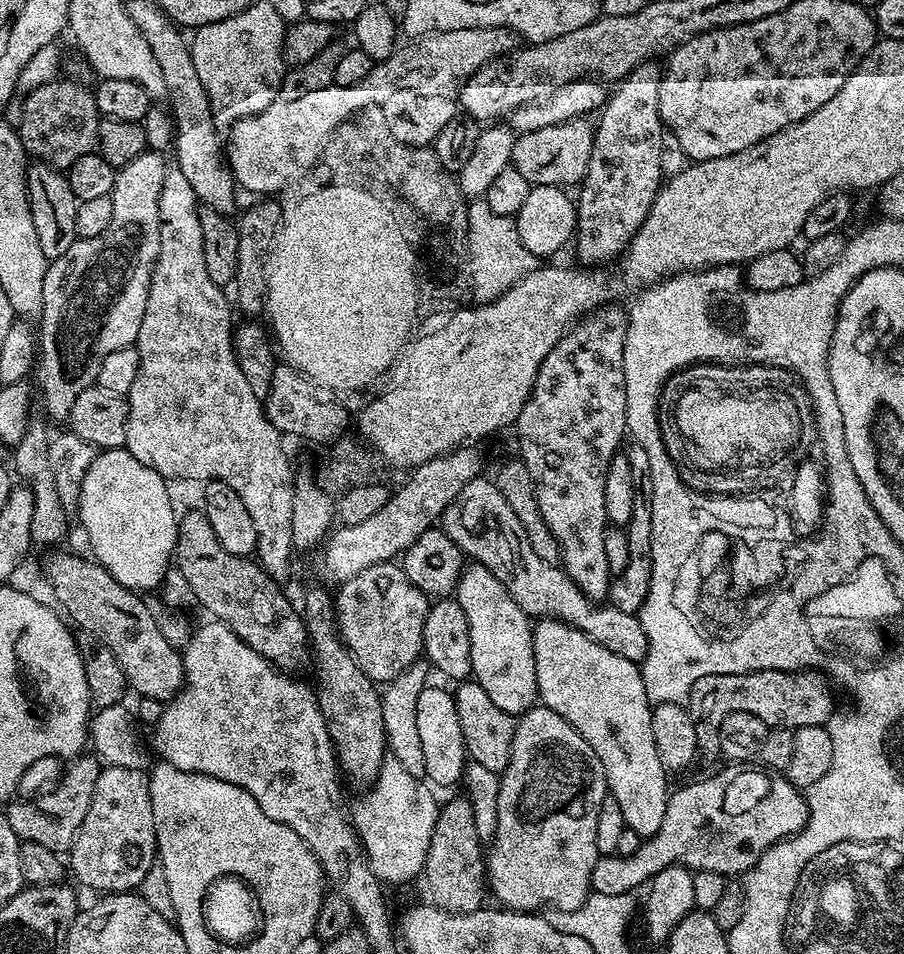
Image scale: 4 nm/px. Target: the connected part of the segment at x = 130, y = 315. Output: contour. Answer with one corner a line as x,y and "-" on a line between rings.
146,150
134,162
130,162
124,168
119,169
116,174
116,185
112,188
112,201
114,202
114,218
102,234
94,234
94,238
78,238
62,258
51,261
45,274
45,282
42,289
42,306
38,326
40,326
40,338
38,337
38,368
40,364
40,396
44,399
44,408
48,411
48,416
52,420
67,421
70,410
74,406
74,398
81,388
90,388
96,383
96,375
100,369
102,358
106,354
114,354
114,350
131,348
135,345
138,330
142,324
142,314
146,308
146,298
148,297
148,282
150,279
150,264
154,253
160,249
160,211
158,202
162,192
162,182
166,171
165,157
161,153

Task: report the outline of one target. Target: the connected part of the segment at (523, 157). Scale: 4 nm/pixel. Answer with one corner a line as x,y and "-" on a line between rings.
584,118
567,120
554,126
542,126
542,130
521,132
512,146
511,167
526,178
529,186
566,184
579,185
588,174
588,163
592,153
591,123

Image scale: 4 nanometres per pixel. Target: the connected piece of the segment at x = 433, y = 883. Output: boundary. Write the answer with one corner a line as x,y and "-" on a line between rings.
458,800
444,805
437,813
434,834
431,836
430,850
423,870
424,879
428,882
429,901
433,907
440,908
452,915
464,915
476,912
483,905
483,892
486,892
486,864
484,850
478,840
478,826
473,808
466,802

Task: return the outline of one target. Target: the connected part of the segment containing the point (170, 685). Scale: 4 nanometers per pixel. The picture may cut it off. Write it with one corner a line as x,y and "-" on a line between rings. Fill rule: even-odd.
111,574
104,576
104,584
84,584
84,608
80,604
72,604
76,612
80,612
80,620
88,624
88,634
98,638
99,643
106,645
116,660
123,666
131,691
137,697
145,696
165,702
172,699
180,691
184,682
184,662
181,653
164,637
163,627
152,617
152,612
140,600
131,588
124,588

